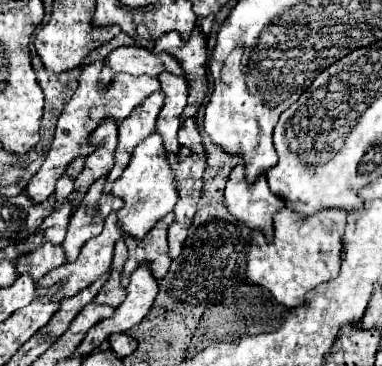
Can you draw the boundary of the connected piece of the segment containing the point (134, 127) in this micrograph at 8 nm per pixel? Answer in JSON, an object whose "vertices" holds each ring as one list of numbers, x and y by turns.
{"vertices":[[156,91,140,107,136,107,124,121,118,123,116,157,114,157,114,167,108,173,104,193,110,193,116,177,120,177,122,171,126,169,128,159,132,157,132,151,136,149,136,145,154,131,154,123,162,105,164,105,164,91]]}

